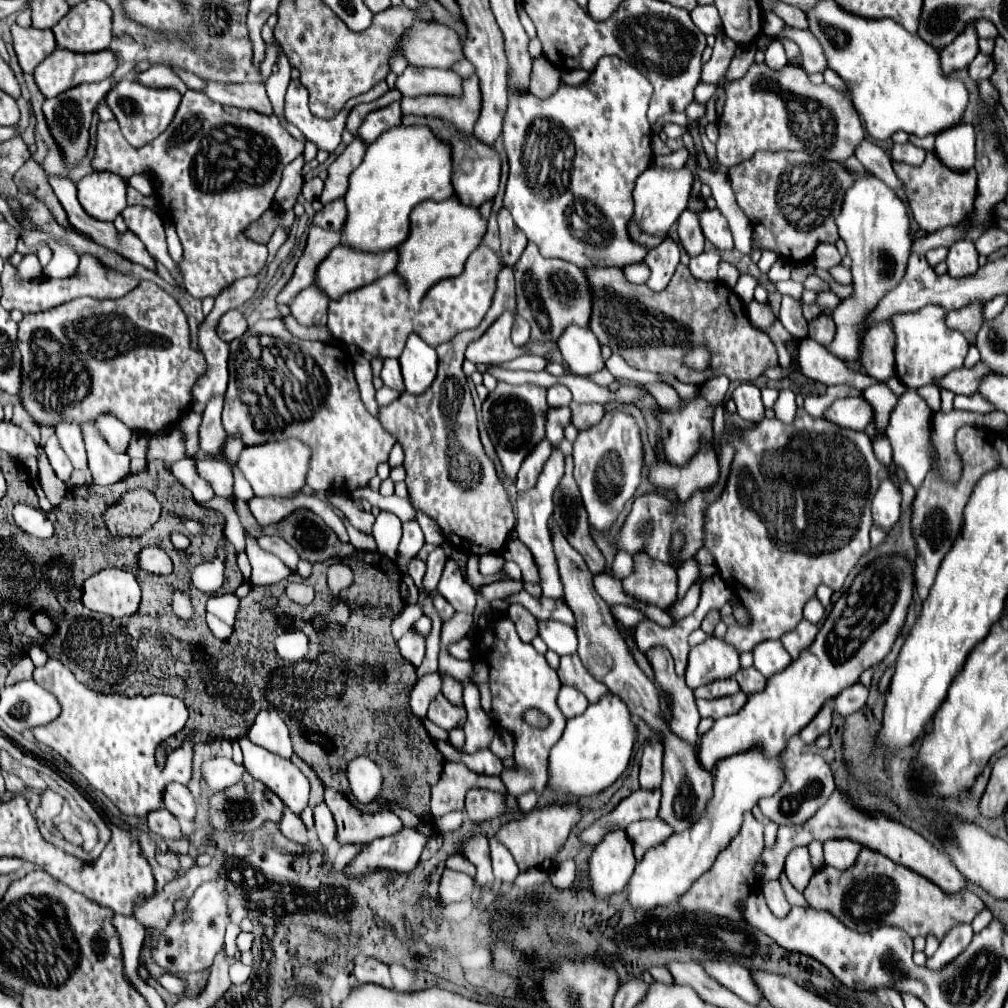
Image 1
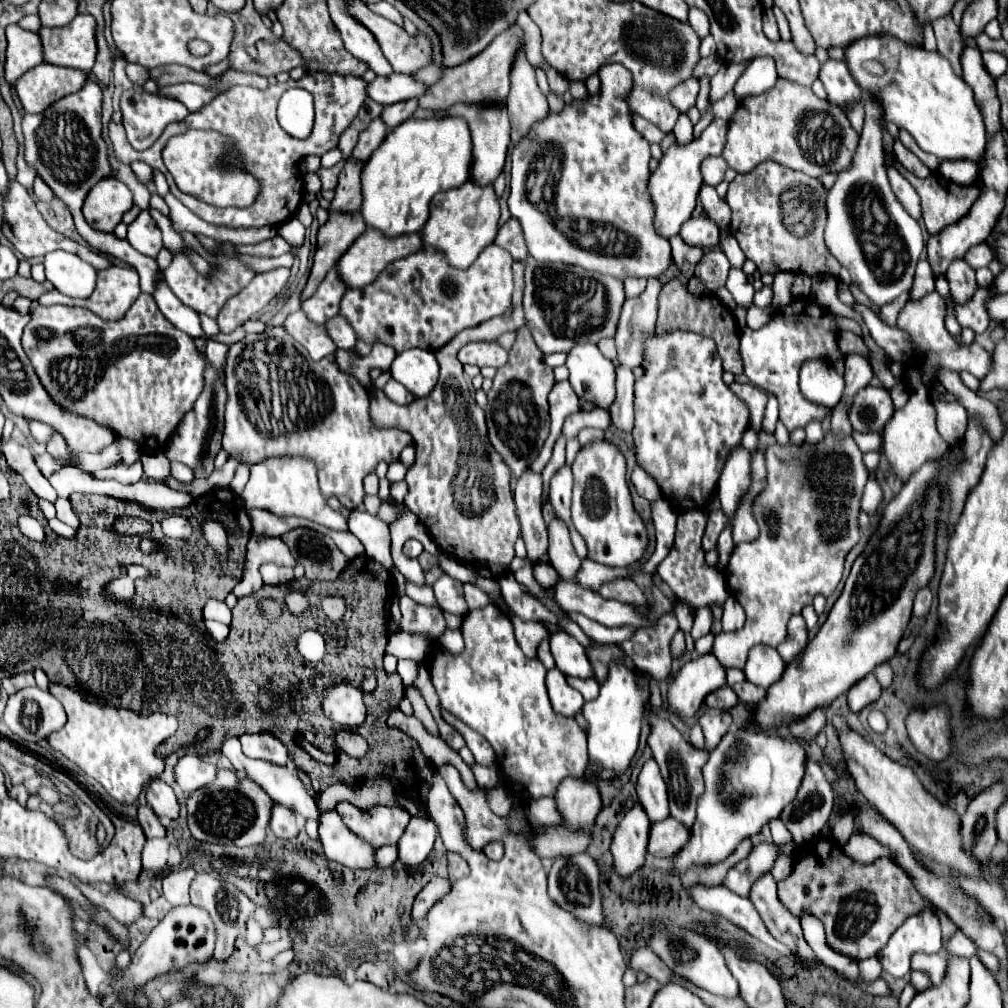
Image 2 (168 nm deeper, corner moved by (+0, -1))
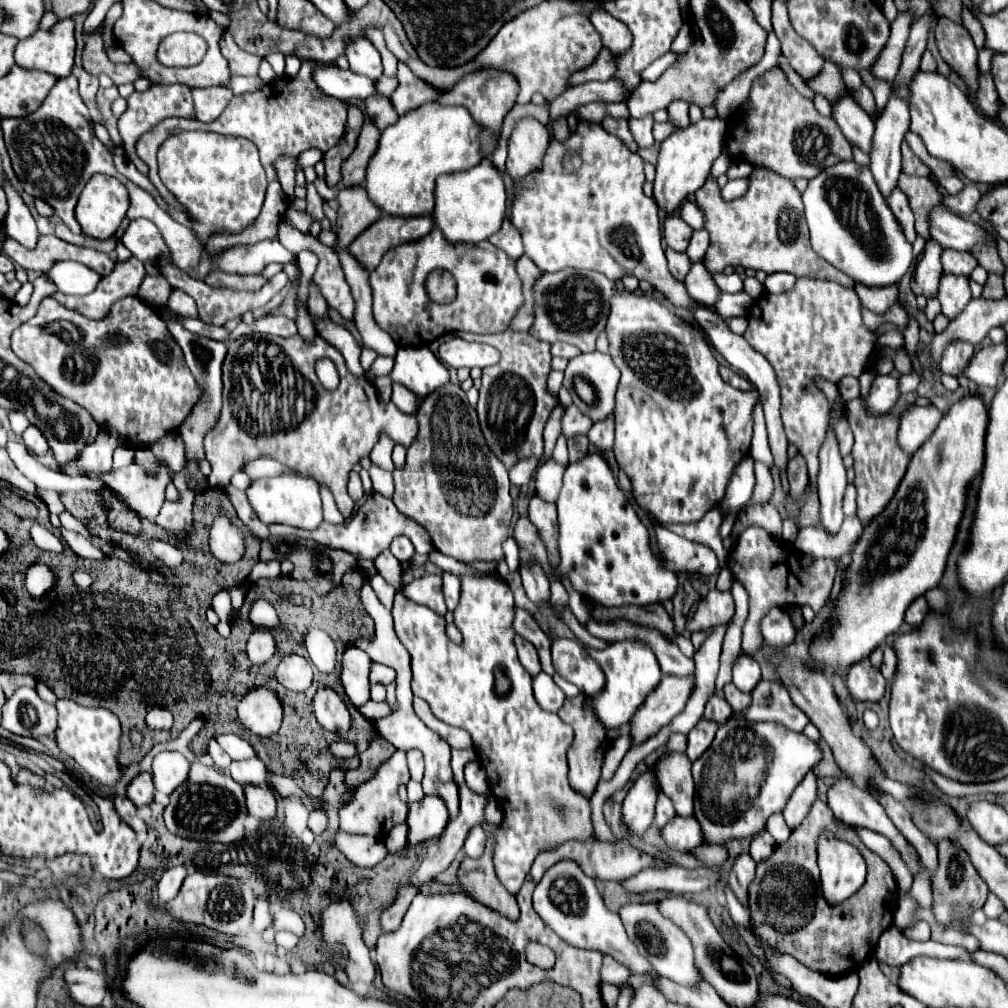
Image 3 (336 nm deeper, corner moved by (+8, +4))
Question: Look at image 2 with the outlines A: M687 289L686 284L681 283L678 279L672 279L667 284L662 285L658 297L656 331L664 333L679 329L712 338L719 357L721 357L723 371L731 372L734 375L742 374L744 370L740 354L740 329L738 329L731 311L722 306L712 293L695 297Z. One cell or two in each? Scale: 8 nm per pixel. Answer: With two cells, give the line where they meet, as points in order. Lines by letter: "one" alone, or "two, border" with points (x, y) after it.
A: one

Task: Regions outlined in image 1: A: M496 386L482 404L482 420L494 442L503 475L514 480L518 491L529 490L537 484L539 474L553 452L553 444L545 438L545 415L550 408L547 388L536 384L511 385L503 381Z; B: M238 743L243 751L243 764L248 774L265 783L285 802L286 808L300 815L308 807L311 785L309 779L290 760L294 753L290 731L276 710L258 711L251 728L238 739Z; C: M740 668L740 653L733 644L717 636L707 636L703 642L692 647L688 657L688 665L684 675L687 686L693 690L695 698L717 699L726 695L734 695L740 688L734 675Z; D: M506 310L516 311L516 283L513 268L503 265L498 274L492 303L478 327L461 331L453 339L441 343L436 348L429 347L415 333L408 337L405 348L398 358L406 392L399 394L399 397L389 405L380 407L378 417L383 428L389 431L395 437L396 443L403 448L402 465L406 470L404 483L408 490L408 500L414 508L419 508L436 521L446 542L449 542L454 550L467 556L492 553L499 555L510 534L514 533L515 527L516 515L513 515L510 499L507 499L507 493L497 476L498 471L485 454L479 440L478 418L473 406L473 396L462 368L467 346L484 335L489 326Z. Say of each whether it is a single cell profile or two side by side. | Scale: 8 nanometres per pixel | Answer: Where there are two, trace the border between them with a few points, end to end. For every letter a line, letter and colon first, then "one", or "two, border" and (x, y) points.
A: two, border (544, 438), (524, 457), (514, 480)
B: two, border (245, 734), (256, 744), (289, 759)
C: two, border (733, 678), (718, 678), (701, 684), (693, 690)
D: two, border (436, 348), (437, 372), (432, 382), (419, 394), (406, 392)

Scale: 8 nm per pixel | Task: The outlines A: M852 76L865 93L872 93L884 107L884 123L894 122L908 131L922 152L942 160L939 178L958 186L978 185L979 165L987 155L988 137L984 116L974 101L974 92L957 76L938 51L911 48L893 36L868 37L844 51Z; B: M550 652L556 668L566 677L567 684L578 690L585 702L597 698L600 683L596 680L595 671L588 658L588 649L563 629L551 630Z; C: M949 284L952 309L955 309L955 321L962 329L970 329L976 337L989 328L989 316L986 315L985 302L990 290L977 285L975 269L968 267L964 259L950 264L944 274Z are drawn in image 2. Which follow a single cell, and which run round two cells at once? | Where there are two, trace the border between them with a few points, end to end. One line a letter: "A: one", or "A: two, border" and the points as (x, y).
A: two, border (942, 161), (944, 159), (967, 159), (978, 166)
B: two, border (566, 677), (581, 679), (595, 679)
C: two, border (980, 287), (963, 304), (952, 304)

